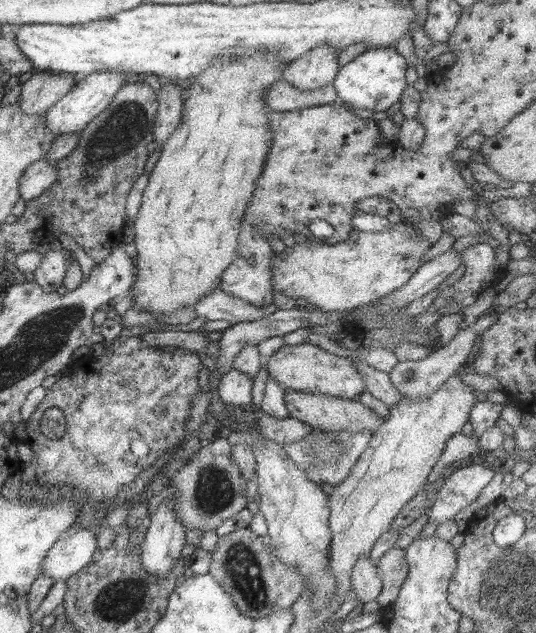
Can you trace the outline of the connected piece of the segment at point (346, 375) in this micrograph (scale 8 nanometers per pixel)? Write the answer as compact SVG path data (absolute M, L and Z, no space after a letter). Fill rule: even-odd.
M308 342L296 345L285 344L266 359L265 367L269 376L277 380L284 388L358 400L359 394L367 390L364 379L358 374L350 358L334 355L327 348Z

